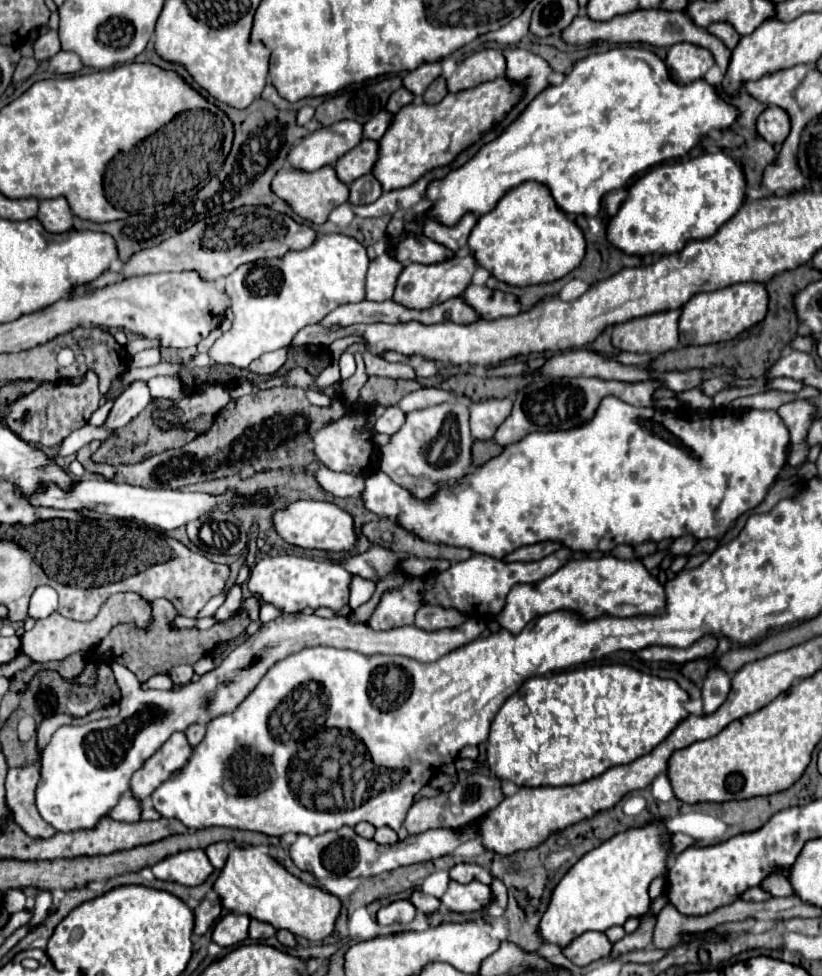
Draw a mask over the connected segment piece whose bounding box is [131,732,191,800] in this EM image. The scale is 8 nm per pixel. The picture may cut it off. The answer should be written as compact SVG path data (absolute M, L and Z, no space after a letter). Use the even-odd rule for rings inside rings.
M183 732L171 734L171 738L151 756L139 772L135 772L131 780L131 790L137 798L145 800L153 794L153 790L171 776L171 772L179 770L187 758L191 756L191 746L187 744L187 738Z

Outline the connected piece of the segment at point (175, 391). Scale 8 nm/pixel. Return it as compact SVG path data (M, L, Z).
M155 376L149 382L149 392L153 398L169 398L169 400L181 400L187 396L183 384L175 376Z

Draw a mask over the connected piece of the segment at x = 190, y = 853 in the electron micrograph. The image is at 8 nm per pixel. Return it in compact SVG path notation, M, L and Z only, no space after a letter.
M183 850L157 862L151 872L157 880L179 882L183 886L197 886L207 880L207 876L213 872L213 866L205 850Z

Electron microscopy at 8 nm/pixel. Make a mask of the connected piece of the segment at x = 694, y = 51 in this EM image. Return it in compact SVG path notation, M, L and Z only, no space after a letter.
M679 42L669 48L665 64L677 84L691 84L695 80L701 80L705 72L715 64L715 60L707 48Z

